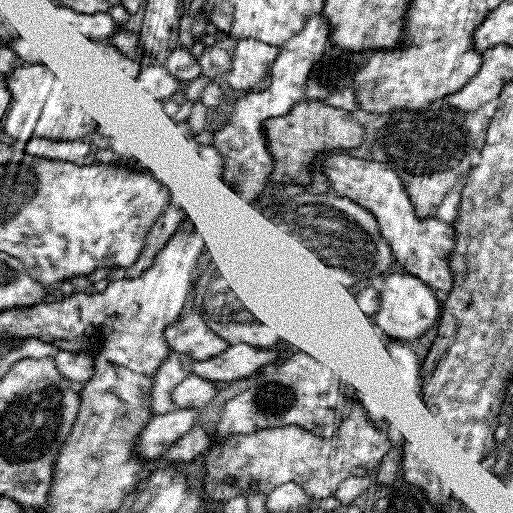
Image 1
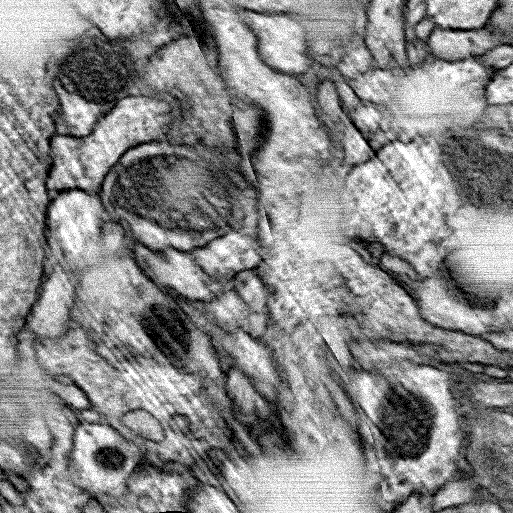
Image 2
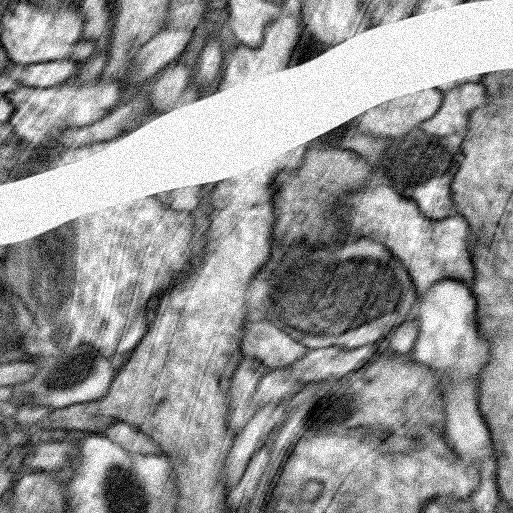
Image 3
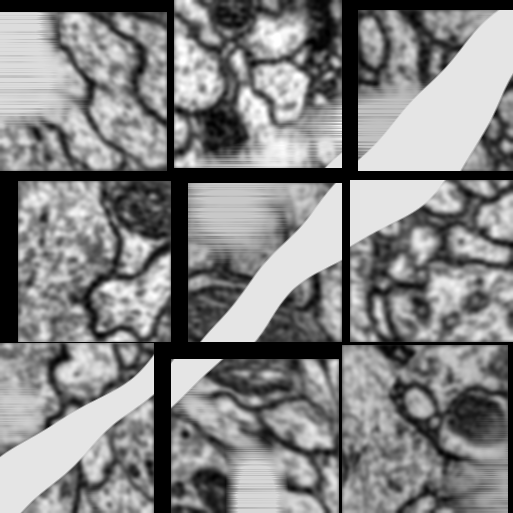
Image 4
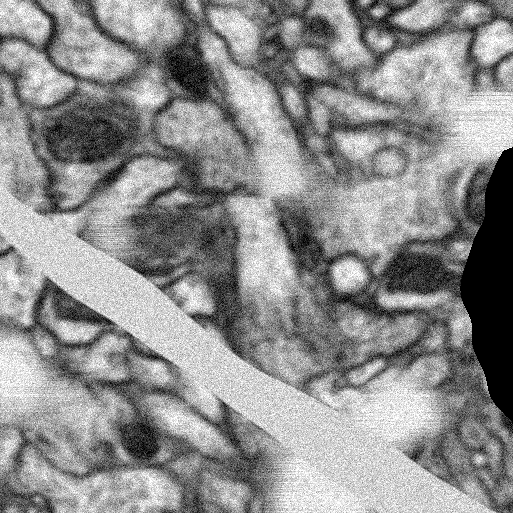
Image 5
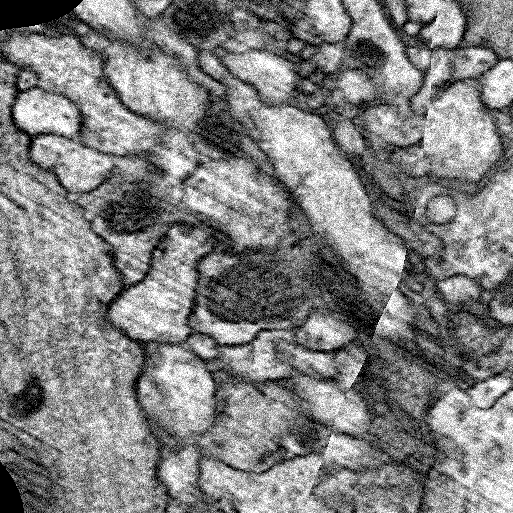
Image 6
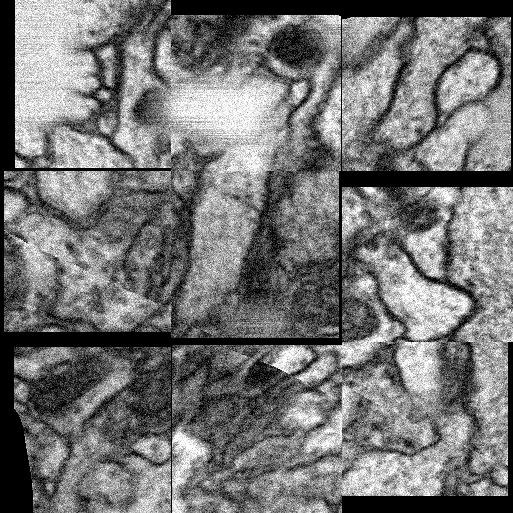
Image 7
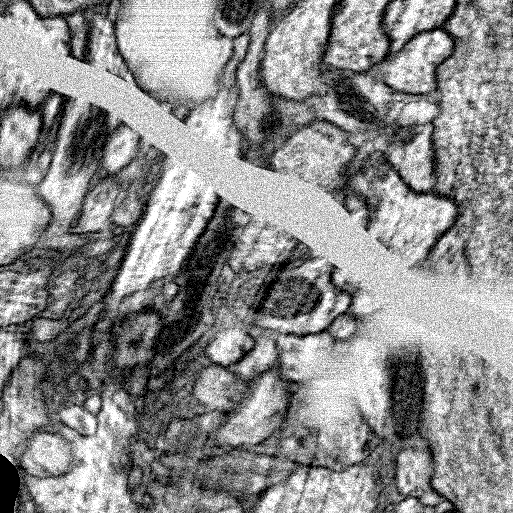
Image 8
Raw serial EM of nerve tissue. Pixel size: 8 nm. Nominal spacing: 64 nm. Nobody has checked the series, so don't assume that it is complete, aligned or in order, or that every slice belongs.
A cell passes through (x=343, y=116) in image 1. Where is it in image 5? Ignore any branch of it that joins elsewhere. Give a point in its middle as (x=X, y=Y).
(x=223, y=157)

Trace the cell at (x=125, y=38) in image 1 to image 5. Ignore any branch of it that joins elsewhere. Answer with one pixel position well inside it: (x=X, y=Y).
(x=380, y=43)

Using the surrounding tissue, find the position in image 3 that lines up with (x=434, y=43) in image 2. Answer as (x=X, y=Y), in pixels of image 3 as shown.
(x=67, y=67)

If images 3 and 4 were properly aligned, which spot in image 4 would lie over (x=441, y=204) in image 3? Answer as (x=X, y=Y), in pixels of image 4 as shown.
(x=128, y=261)

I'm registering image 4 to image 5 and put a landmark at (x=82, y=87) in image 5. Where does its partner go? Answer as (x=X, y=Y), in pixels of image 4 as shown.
(x=127, y=164)

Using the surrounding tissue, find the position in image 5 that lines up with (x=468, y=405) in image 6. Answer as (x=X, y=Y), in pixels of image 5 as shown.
(x=343, y=383)

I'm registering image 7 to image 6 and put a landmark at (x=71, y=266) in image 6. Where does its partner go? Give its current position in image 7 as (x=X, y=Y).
(x=484, y=245)

